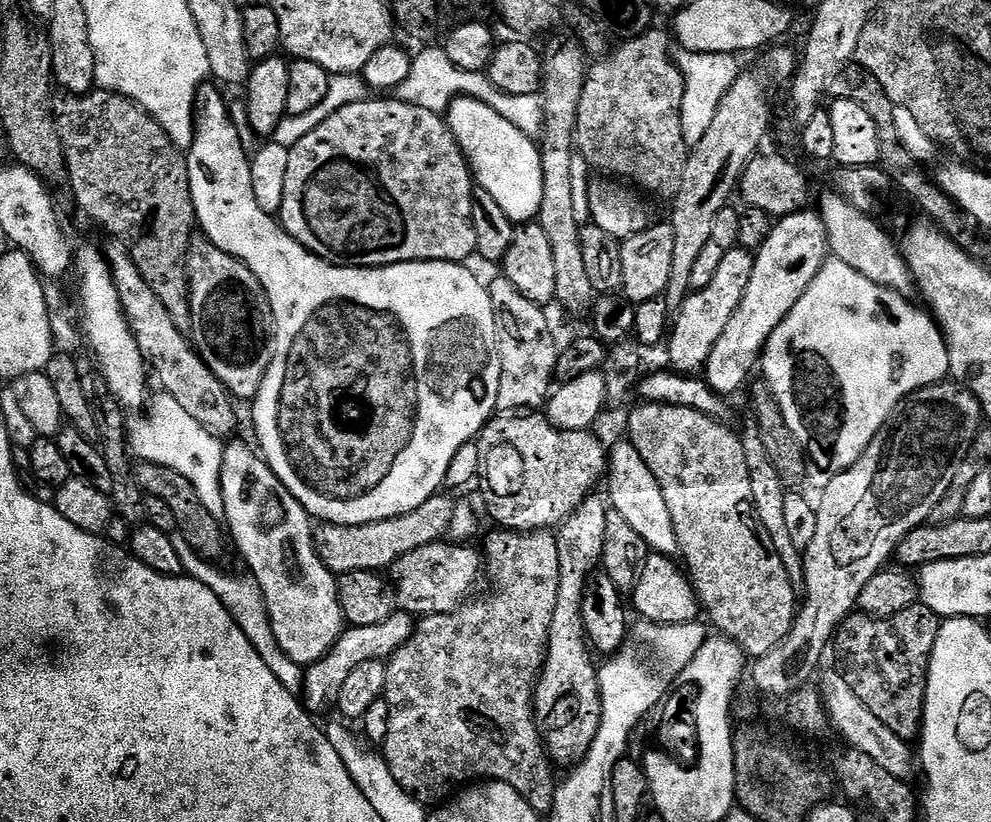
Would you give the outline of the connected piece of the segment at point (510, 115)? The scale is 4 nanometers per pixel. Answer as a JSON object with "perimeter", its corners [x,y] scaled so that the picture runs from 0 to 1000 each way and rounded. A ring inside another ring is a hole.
{"perimeter":[[[432,56],[428,63],[428,74],[419,77],[416,82],[414,94],[406,100],[406,105],[399,108],[399,118],[410,124],[412,128],[424,129],[427,133],[434,134],[435,136],[442,136],[445,139],[451,137],[452,133],[463,120],[463,117],[477,117],[480,122],[490,124],[496,133],[501,133],[502,136],[511,142],[515,148],[519,148],[519,153],[523,153],[533,165],[538,168],[544,167],[549,159],[549,123],[544,116],[536,117],[535,114],[523,114],[517,117],[513,112],[503,109],[498,105],[493,94],[486,88],[470,86],[465,82],[460,80],[454,68],[450,66],[446,56],[436,58],[440,56]]]}

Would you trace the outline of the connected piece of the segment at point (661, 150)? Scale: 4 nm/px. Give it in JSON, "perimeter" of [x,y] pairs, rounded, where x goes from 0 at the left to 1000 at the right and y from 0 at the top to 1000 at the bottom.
{"perimeter":[[[662,32],[637,46],[619,68],[610,67],[606,78],[596,79],[586,122],[585,151],[588,164],[593,164],[593,181],[587,190],[598,206],[615,209],[618,217],[637,221],[643,230],[651,229],[662,238],[681,241],[692,217],[696,172],[690,145],[690,92],[680,72],[680,44]]]}

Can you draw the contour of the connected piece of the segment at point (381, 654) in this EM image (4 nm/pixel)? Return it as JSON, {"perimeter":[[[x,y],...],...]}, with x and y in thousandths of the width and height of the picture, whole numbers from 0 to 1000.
{"perimeter":[[[402,742],[387,759],[352,763],[339,782],[339,787],[310,814],[311,827],[316,839],[323,842],[324,849],[329,855],[338,858],[345,841],[352,832],[352,827],[358,824],[368,809],[375,804],[391,804],[413,783],[422,768],[421,760],[416,760],[416,754],[418,754],[417,746]]]}

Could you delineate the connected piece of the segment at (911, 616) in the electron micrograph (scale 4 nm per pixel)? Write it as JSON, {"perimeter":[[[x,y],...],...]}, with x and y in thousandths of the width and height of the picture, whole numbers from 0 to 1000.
{"perimeter":[[[934,737],[916,740],[909,749],[885,752],[875,747],[861,747],[848,762],[846,788],[848,798],[856,811],[859,831],[864,843],[882,864],[890,878],[902,888],[910,899],[923,901],[929,894],[932,883],[932,864],[936,855],[936,813],[940,808],[940,792],[949,775],[950,751]]]}

